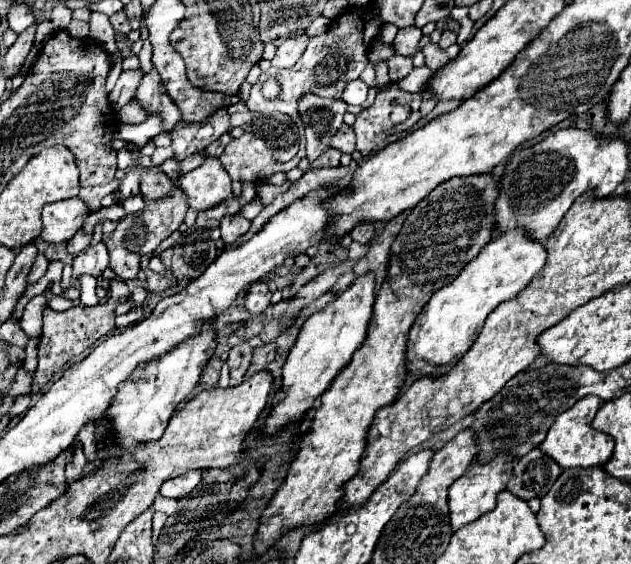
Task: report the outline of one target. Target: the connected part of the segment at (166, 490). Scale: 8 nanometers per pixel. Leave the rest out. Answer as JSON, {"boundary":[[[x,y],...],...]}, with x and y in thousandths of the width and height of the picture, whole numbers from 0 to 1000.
{"boundary":[[[295,835],[292,842],[282,842],[257,856],[254,878],[269,885],[285,885],[285,881],[295,881],[314,856],[317,856],[317,835]]]}

